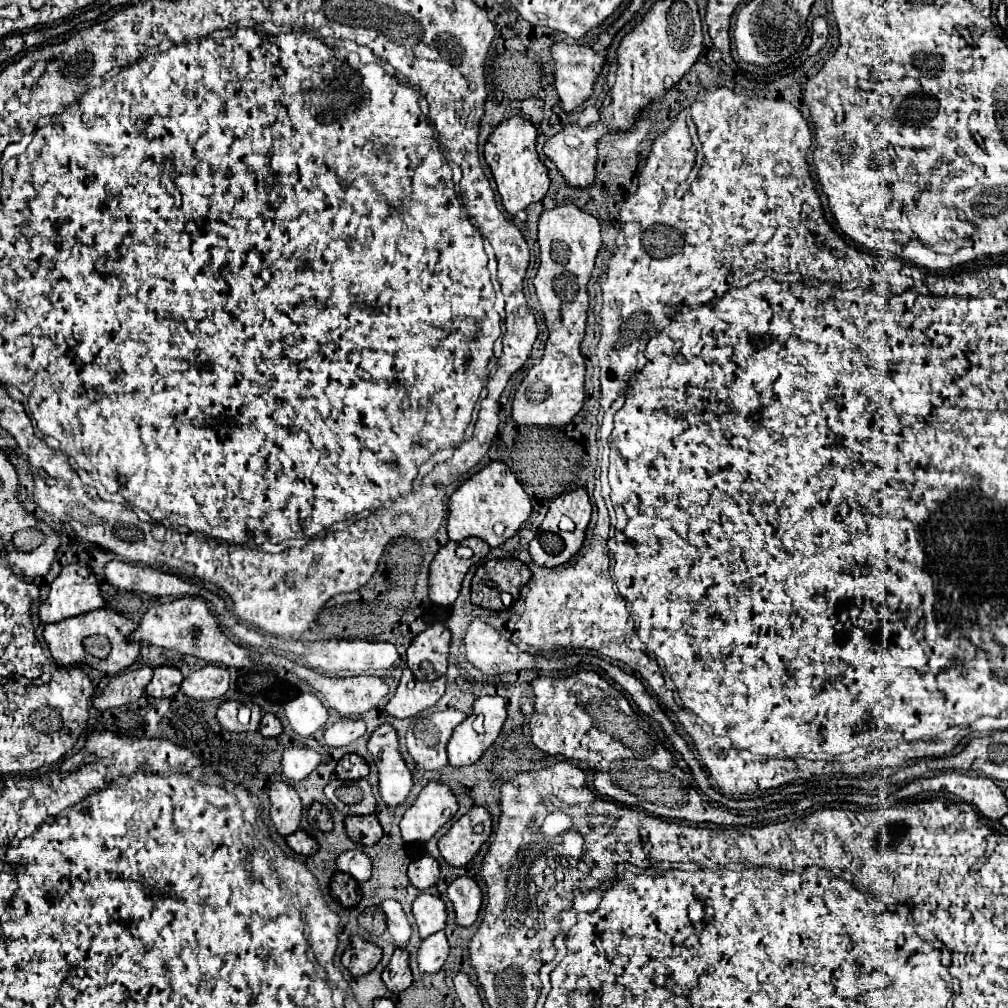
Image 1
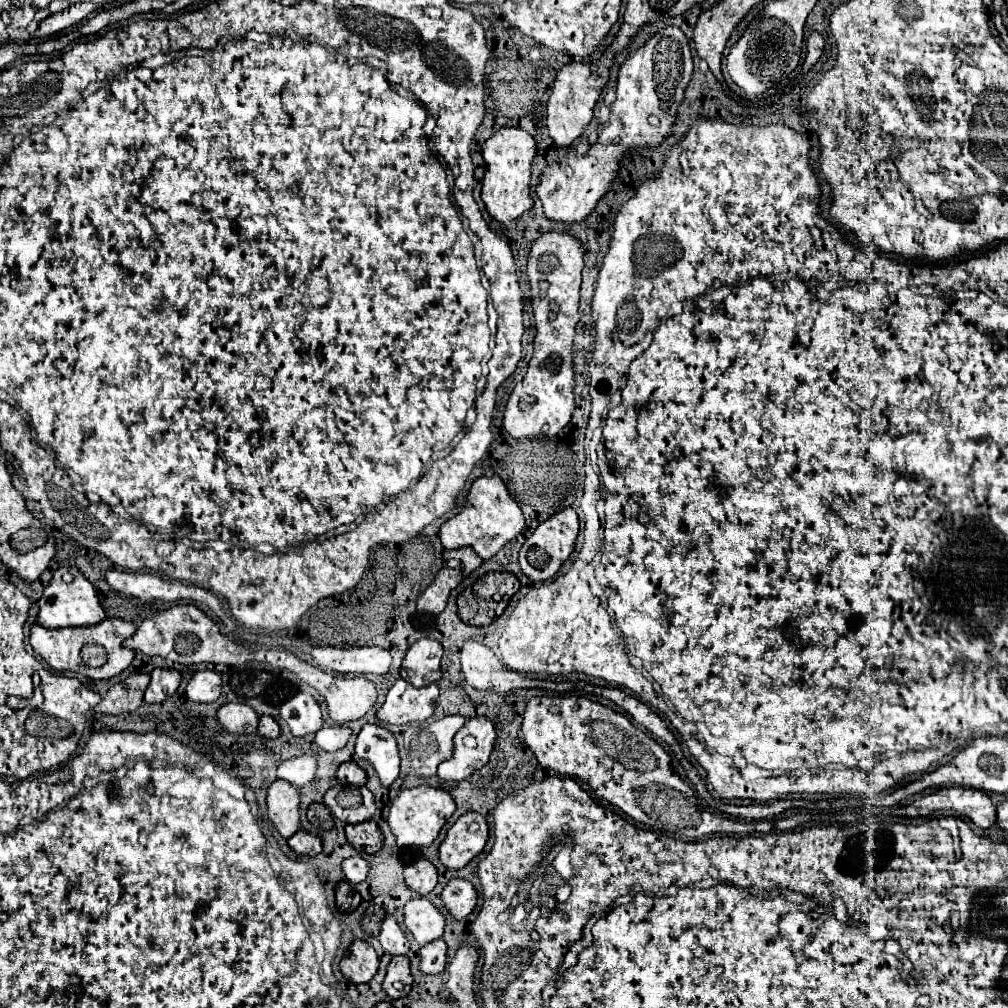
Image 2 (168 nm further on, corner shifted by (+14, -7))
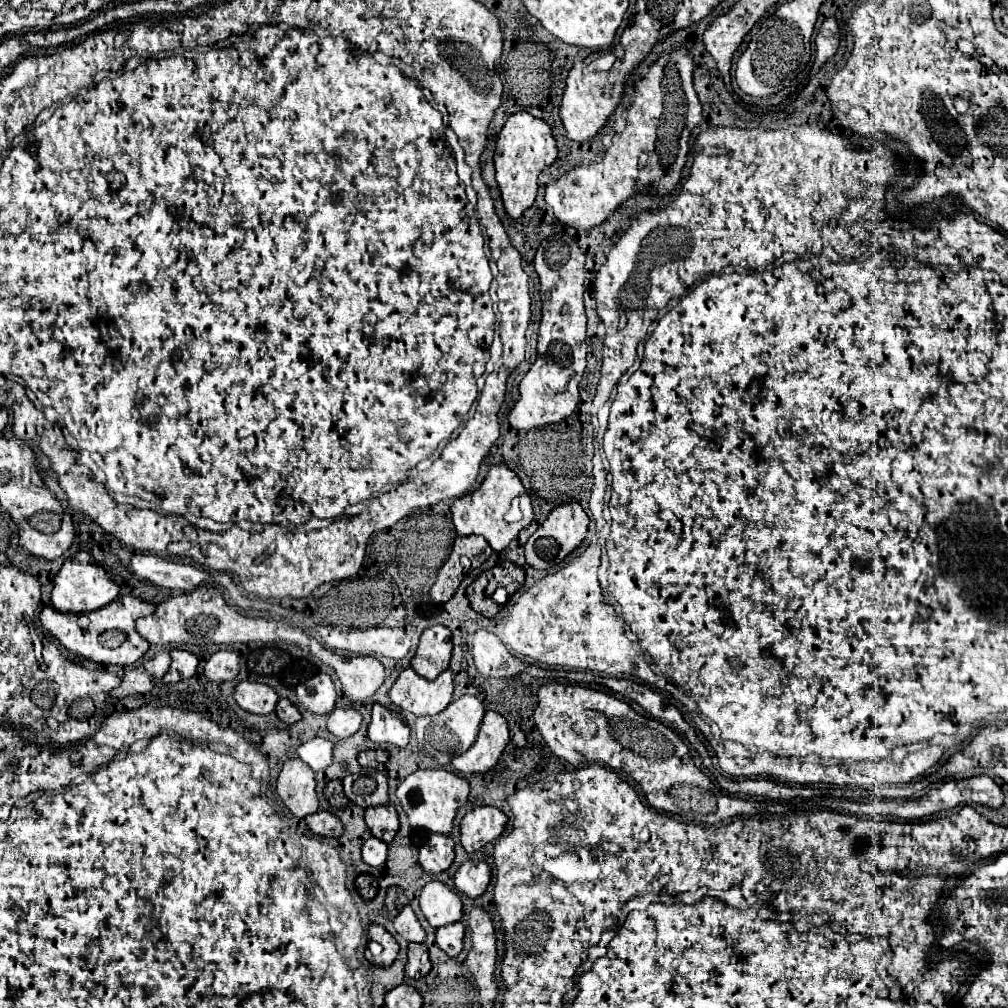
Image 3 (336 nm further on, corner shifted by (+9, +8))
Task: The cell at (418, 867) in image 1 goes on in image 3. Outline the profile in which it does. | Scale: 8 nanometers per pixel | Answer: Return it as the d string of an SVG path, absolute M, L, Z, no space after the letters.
M431 835L429 841L419 849L419 863L427 873L441 873L451 867L455 859L455 843L449 835Z

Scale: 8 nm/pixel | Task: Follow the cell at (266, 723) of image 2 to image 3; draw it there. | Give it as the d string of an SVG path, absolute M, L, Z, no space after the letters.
M279 699L275 713L279 715L279 719L283 723L297 723L301 719L301 713L297 711L297 707L289 699Z

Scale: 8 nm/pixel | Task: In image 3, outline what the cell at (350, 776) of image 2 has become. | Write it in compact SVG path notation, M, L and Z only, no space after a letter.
M375 749L375 751L363 751L363 753L359 755L361 767L377 767L377 765L381 765L381 763L387 763L387 759L389 759L389 753L385 751L385 755L383 755L381 749Z

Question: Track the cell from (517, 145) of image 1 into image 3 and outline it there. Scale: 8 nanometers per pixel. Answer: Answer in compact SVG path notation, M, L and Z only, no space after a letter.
M519 111L511 115L505 123L505 127L499 133L497 149L495 149L495 169L497 169L497 183L501 189L503 205L509 217L517 219L525 209L529 209L535 203L537 195L537 177L539 173L549 167L557 159L557 147L551 133L551 127L533 117L527 111Z

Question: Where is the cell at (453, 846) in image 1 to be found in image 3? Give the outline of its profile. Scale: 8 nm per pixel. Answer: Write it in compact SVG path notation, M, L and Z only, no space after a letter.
M475 807L461 821L461 845L473 853L497 839L507 825L507 815L497 807Z

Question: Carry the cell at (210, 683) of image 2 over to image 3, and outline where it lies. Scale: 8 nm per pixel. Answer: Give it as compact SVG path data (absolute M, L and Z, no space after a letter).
M217 651L205 665L205 677L209 681L231 681L239 675L239 653Z

